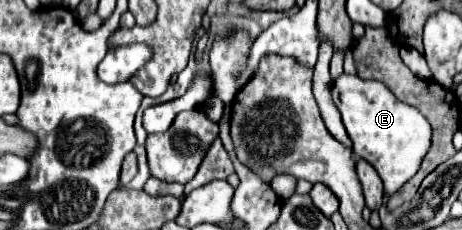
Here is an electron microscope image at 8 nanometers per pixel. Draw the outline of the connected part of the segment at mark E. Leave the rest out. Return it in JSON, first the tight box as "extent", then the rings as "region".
{"extent":[332,74,430,196],"region":[[[342,74],[332,84],[332,98],[342,114],[342,122],[352,140],[354,154],[376,168],[384,182],[384,194],[392,196],[418,172],[430,148],[430,122],[422,116],[418,108],[400,102],[378,80],[362,80],[358,76]]]}

